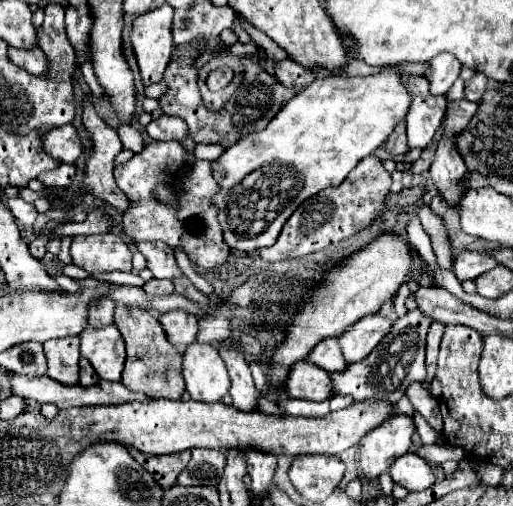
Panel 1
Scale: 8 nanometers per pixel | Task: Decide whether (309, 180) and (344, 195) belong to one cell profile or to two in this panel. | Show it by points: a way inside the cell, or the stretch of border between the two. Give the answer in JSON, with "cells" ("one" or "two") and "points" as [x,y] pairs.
{"cells":"two","points":[[306,200],[313,198],[314,195],[325,191],[327,188],[339,187],[348,176]]}

